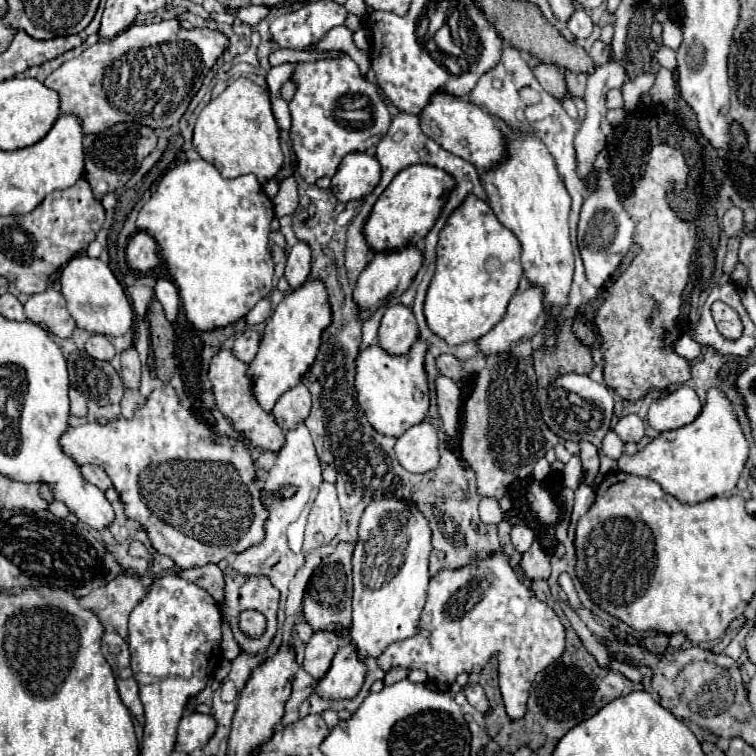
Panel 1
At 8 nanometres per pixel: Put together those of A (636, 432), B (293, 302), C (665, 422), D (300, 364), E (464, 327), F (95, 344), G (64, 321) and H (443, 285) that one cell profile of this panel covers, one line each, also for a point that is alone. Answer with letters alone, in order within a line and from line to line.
A
B D
C
E H
F
G

